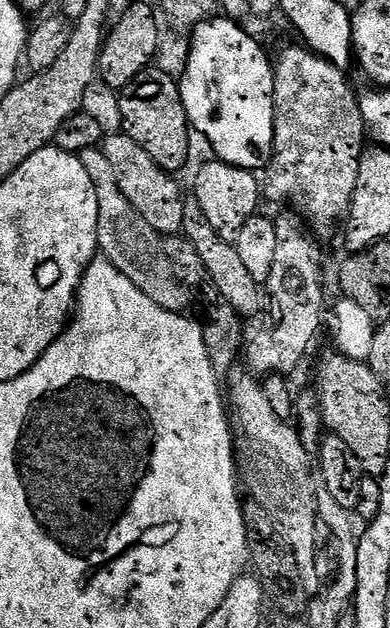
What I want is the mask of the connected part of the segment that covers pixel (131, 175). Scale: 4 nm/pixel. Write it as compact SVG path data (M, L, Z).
M111 134L104 139L101 147L117 178L117 186L121 186L121 194L129 198L129 206L133 206L133 210L137 210L137 214L141 214L141 218L145 218L145 222L149 222L149 226L153 226L160 236L180 235L185 222L185 195L175 181L178 179L157 166L157 162L153 162L153 158L149 158L149 154L145 154L145 150L133 142L133 138Z

